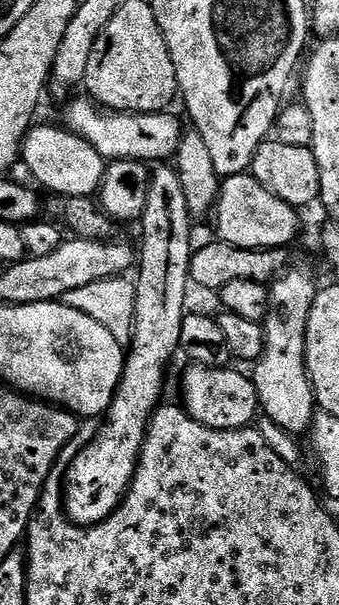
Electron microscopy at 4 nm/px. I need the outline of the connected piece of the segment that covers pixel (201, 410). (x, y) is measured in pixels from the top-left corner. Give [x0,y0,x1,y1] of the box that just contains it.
[182,364,260,429]

